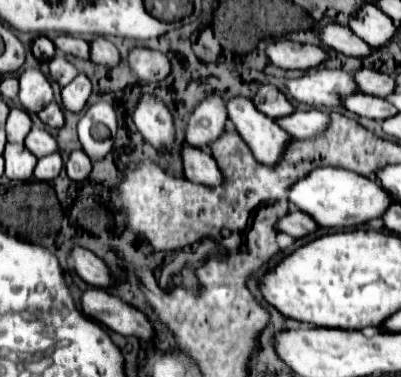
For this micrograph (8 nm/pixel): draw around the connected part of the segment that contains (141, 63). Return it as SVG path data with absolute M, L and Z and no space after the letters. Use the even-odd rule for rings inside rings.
M134 48L128 56L130 68L144 82L160 82L170 74L170 60L162 52L148 48Z

